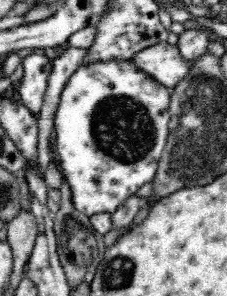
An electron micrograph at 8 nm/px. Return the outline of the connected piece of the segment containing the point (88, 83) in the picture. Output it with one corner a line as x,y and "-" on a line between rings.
110,61
110,63
96,63
92,67
80,67
72,77
70,77
70,83
64,87
62,91
62,99
60,99
60,107
58,107
58,113
56,113
55,119
55,133
57,134
56,143
58,151
61,156
62,167
64,169
64,175
68,180
70,189
70,205
76,211
82,212
88,217
92,217
96,214
104,212
116,211
120,205
124,204
126,199
133,195
144,185
154,180
156,177
157,168
159,165
162,151
166,146
170,128
172,127
171,118
174,117
169,110
171,100
170,89
159,85
158,82
154,82
153,79
146,77
131,64
129,61

